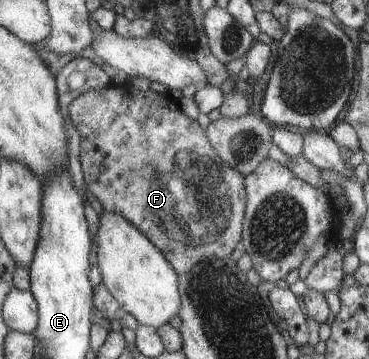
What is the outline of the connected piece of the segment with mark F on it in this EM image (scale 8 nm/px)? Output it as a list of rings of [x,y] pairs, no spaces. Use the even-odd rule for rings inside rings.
[[[110,83],[102,89],[91,89],[86,93],[79,95],[71,105],[71,117],[74,125],[81,133],[81,160],[85,171],[86,185],[93,195],[102,203],[104,211],[122,214],[130,223],[140,228],[159,248],[164,252],[166,259],[176,268],[179,275],[192,271],[200,262],[210,258],[226,259],[234,253],[243,238],[243,219],[247,210],[248,194],[245,176],[236,168],[231,168],[220,157],[219,151],[212,145],[207,134],[207,128],[204,129],[196,119],[192,119],[181,106],[178,100],[175,100],[168,94],[156,93],[152,89],[140,91],[131,83]]]

